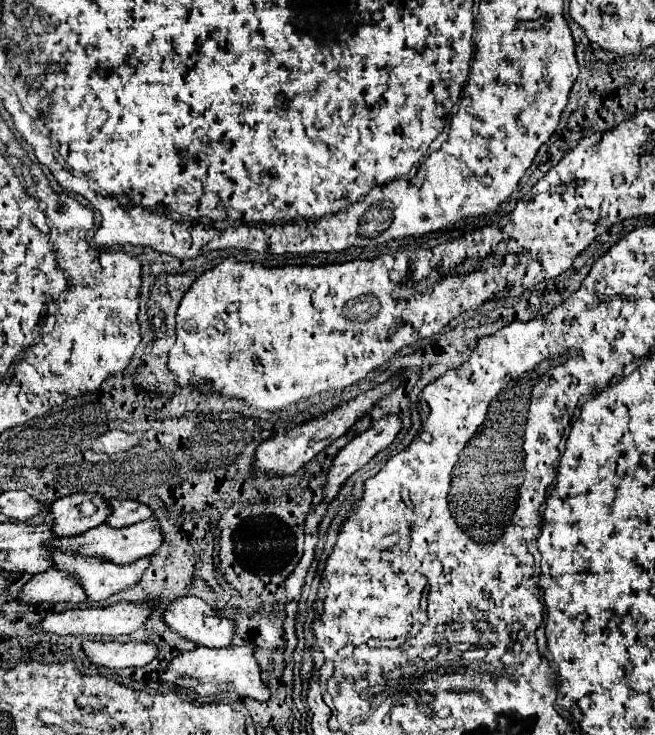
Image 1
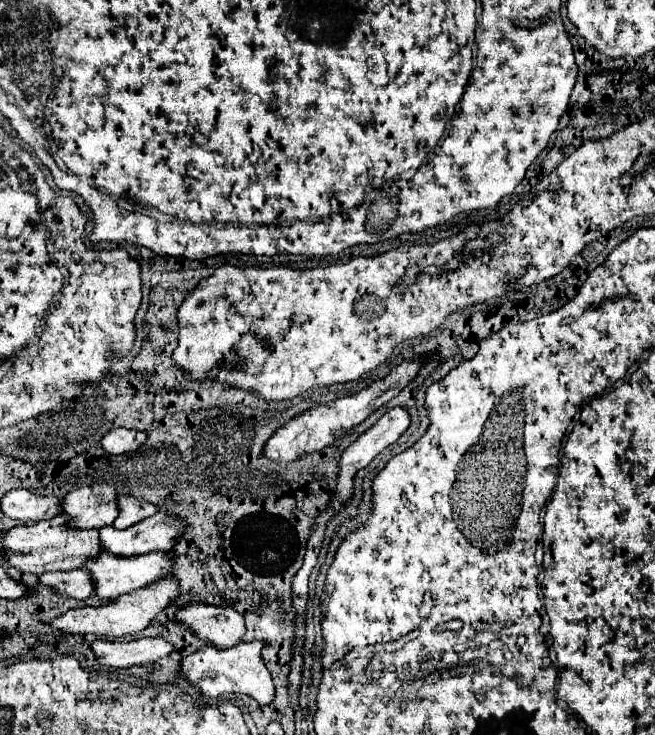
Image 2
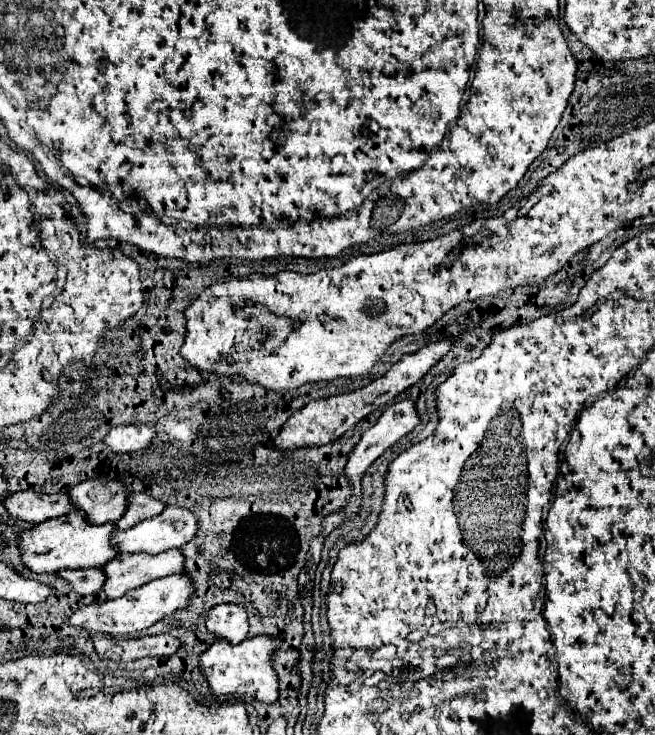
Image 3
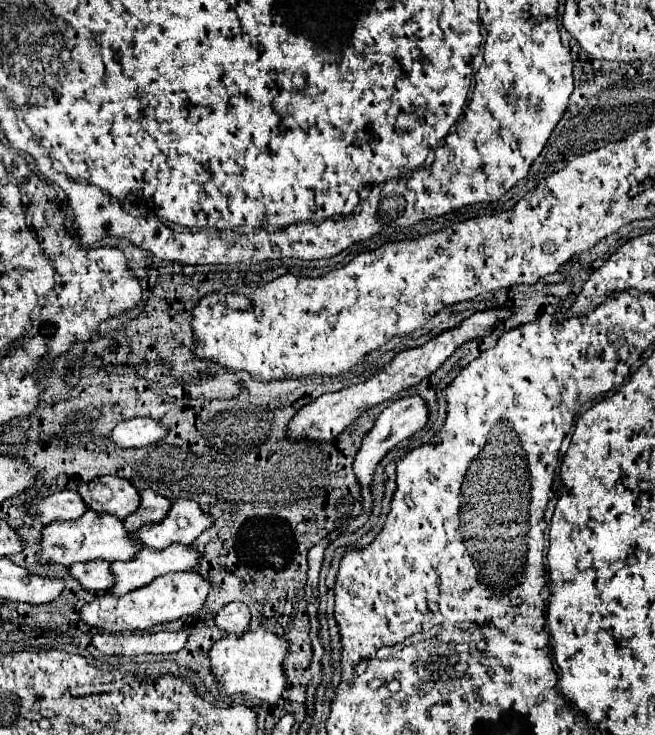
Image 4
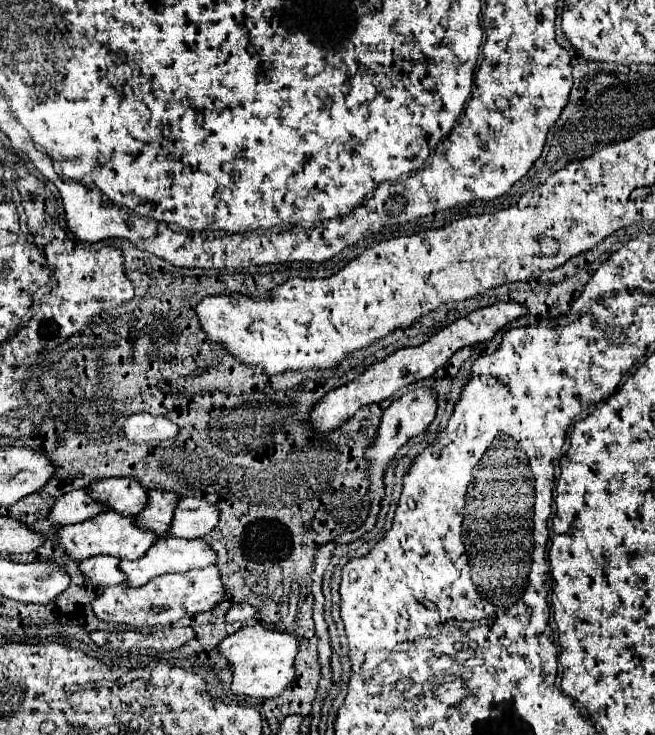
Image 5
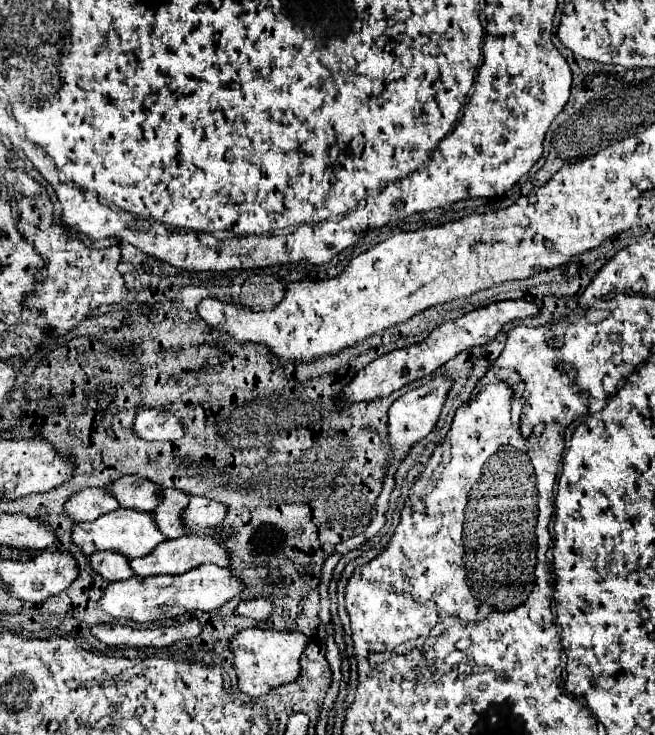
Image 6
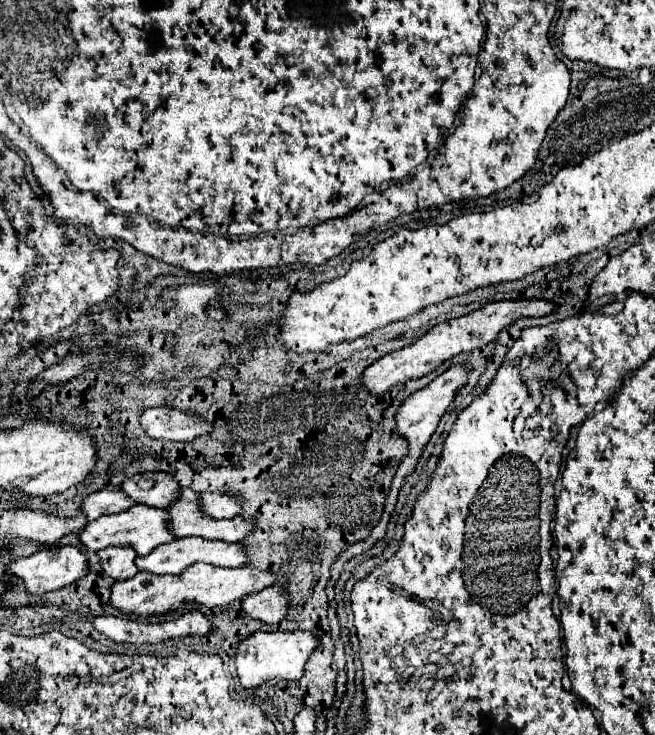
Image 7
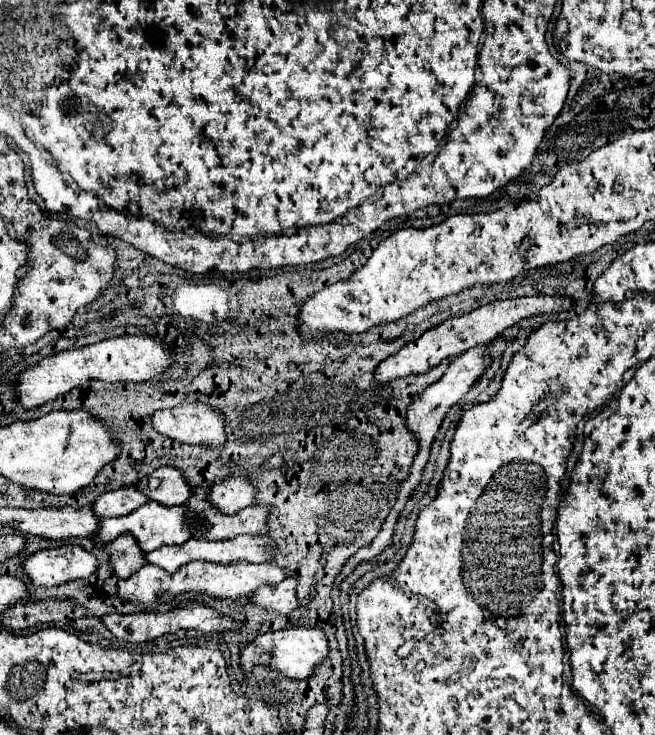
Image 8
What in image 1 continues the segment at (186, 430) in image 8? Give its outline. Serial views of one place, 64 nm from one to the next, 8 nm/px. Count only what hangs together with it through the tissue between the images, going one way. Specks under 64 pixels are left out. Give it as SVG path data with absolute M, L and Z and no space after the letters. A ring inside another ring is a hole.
M110 430L110 432L106 432L94 440L92 452L118 454L118 452L130 450L132 446L136 446L136 442L138 442L136 434L126 434L122 430Z

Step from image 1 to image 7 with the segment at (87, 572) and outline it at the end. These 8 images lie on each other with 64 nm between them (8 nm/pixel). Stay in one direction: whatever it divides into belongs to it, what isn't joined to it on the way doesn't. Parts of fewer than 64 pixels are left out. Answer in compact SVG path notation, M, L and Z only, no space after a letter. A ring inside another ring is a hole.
M190 536L190 538L176 538L168 544L160 544L154 552L148 556L136 558L134 560L140 572L152 572L152 574L180 574L188 566L196 562L208 562L214 566L226 566L226 568L238 568L246 562L246 550L240 544L230 544L230 542L220 542L220 540L204 540L200 536Z

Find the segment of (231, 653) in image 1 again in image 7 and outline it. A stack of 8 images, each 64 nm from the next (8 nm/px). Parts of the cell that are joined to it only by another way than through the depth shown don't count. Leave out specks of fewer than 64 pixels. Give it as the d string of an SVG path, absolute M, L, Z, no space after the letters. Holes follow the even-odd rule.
M254 632L238 642L236 670L240 682L246 690L254 690L270 680L300 680L304 664L312 650L318 646L318 640L312 632Z

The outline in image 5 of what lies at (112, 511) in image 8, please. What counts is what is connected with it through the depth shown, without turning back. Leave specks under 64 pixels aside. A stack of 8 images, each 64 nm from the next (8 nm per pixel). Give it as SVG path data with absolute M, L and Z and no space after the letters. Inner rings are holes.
M72 490L60 496L52 504L48 512L48 520L52 524L76 524L80 520L88 520L100 514L100 510L106 510L106 508L100 508L92 498L86 496L84 490Z

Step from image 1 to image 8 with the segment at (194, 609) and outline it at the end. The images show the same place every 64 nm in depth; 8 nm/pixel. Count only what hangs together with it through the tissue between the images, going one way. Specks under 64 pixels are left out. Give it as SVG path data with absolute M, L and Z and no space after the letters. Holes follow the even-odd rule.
M286 578L276 586L264 586L258 588L256 594L250 598L252 604L278 612L278 614L290 614L296 606L296 580L294 578Z

